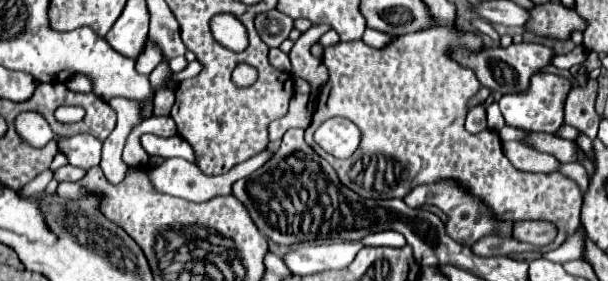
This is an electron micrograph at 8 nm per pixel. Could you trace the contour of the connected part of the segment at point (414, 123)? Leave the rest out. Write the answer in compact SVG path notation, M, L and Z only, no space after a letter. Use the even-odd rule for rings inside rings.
M437 23L427 31L395 37L385 49L369 47L363 41L339 41L325 47L323 63L329 69L329 81L319 91L313 121L305 129L305 141L320 157L333 165L339 181L351 191L357 191L361 197L403 199L415 185L433 183L447 177L467 183L467 187L499 217L517 221L513 227L513 237L517 241L513 237L485 237L471 247L471 251L479 257L537 251L537 247L539 251L553 251L565 241L567 233L573 233L579 227L583 195L571 179L559 173L545 175L515 169L505 157L497 133L485 129L477 135L469 135L463 129L467 115L465 105L469 97L479 91L481 83L475 79L471 69L465 69L461 63L449 57L449 51L457 47L481 51L483 39L477 33L465 31L457 25L449 27ZM335 115L353 119L361 131L361 143L349 159L335 159L313 141L313 131L325 119ZM521 219L547 219L557 225L557 231L547 221Z

